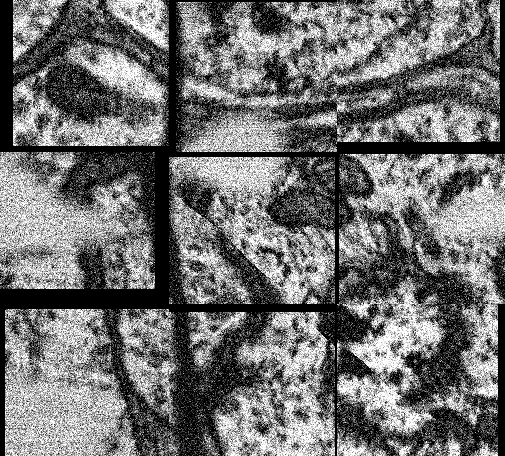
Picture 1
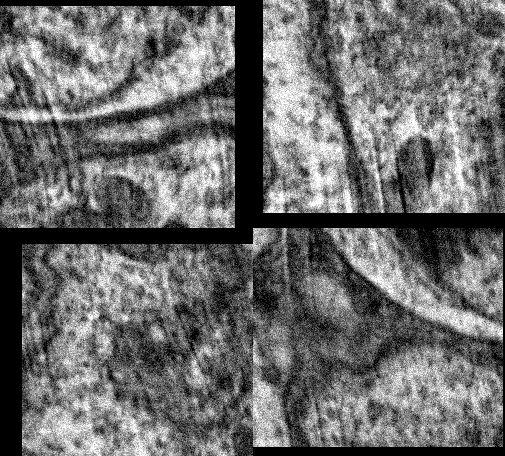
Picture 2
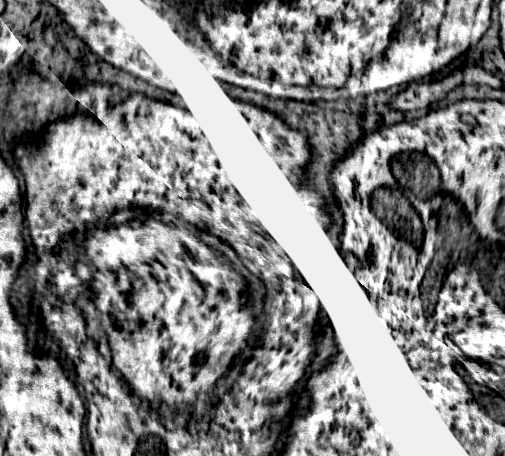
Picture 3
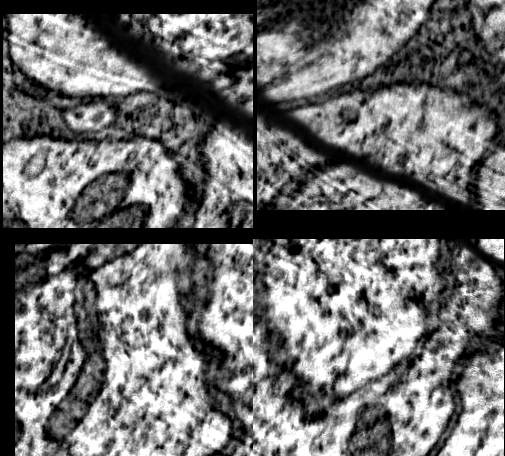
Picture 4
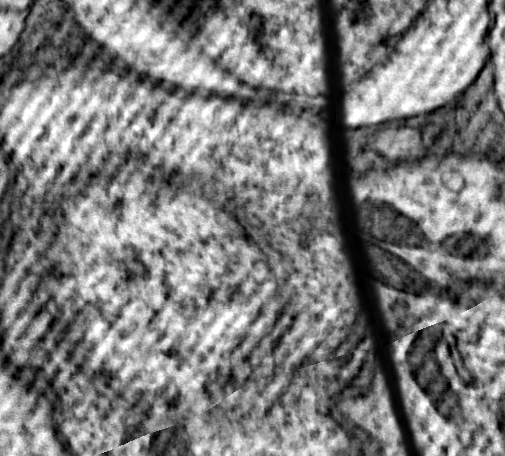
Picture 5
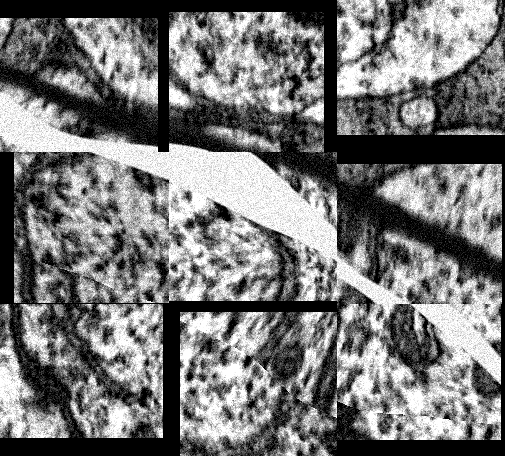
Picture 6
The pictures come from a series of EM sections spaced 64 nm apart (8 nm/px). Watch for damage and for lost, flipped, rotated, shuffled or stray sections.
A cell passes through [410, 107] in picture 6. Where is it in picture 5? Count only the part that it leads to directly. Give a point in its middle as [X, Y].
[400, 143]

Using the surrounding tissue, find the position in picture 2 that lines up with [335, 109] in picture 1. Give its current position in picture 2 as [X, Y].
[94, 126]

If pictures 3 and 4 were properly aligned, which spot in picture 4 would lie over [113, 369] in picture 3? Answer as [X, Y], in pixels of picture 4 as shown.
[413, 339]

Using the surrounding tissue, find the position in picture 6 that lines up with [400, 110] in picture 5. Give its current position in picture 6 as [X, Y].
[415, 80]

